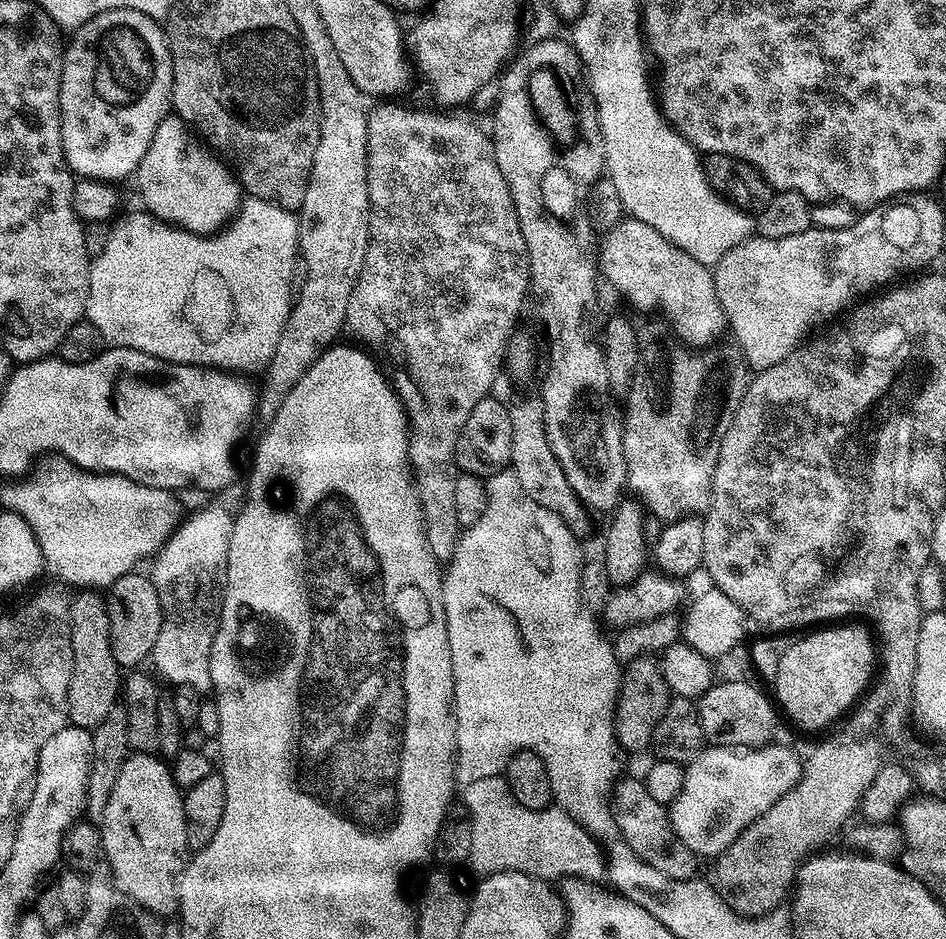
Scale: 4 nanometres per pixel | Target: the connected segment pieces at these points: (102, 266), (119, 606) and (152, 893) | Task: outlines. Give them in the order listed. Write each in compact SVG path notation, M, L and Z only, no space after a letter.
M248 198L241 203L236 215L219 232L211 236L194 236L185 228L165 224L164 221L153 216L147 210L139 211L128 212L124 217L121 215L109 227L106 246L102 246L102 254L95 256L88 265L88 297L84 311L86 319L95 326L98 334L102 334L105 345L114 348L142 350L142 354L150 354L159 360L211 366L221 370L244 370L240 368L250 368L254 364L267 365L268 359L271 358L278 346L278 338L286 326L294 299L294 280L292 284L291 276L292 271L295 268L297 271L298 268L298 249L300 247L300 221L297 213L265 200Z
M139 571L127 572L120 576L106 589L106 605L110 620L110 646L114 658L120 663L121 669L132 670L135 664L147 661L154 650L154 642L158 642L158 630L162 630L162 606L158 602L158 590L154 590L151 579L147 575L139 576Z
M137 752L129 755L118 770L118 782L114 782L114 790L110 790L110 802L106 802L104 817L98 821L98 827L104 847L102 860L105 865L108 863L108 868L112 871L110 879L116 888L157 918L175 917L180 906L176 886L190 849L186 842L182 789L174 782L171 767L156 754Z

